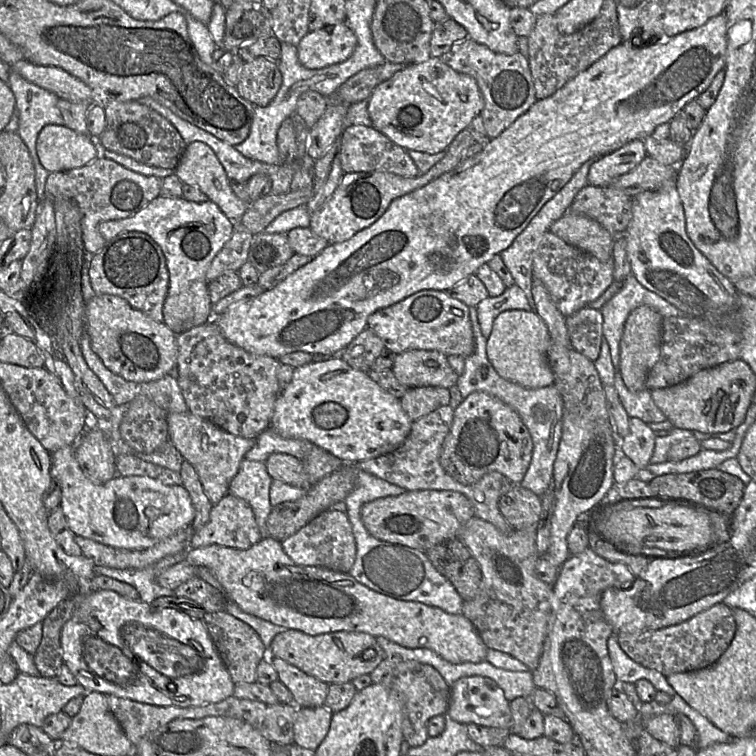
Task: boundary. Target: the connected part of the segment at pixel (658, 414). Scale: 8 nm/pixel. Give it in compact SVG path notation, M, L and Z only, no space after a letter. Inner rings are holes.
M620 360L618 361L617 375L613 385L628 416L637 417L646 424L665 421L667 419L665 414L655 405L648 388L639 392L631 392L625 386L620 372Z

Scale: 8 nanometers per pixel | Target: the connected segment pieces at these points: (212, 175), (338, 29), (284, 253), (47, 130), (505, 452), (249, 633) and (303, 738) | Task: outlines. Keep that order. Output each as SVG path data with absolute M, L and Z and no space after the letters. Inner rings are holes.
M193 142L188 144L178 165L174 169L174 174L183 184L189 184L199 188L232 222L237 222L248 208L249 203L240 200L232 191L229 182L230 179L222 164L214 151L205 143Z
M347 22L308 32L296 46L300 63L308 69L321 69L348 59L357 37Z
M262 231L252 237L248 250L248 261L259 273L262 273L284 264L293 255L294 252L288 243L286 234L269 234Z
M64 125L44 126L37 137L36 150L49 173L79 168L100 156L96 139Z
M475 391L454 409L452 426L440 452L440 464L457 482L471 485L492 471L521 484L530 465L533 442L518 413L498 398Z
M206 612L202 620L233 682L235 684L257 682L257 666L263 659L270 658L268 649L257 632L227 612Z
M326 707L298 708L293 725L293 744L315 751L325 739L333 713Z

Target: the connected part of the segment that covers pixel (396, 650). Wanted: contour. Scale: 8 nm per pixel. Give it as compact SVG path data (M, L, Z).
M380 636L376 637L379 646L385 652L386 657L399 657L406 661L416 661L422 664L427 664L435 668L443 679L446 681L449 687L452 687L459 679L470 676L482 676L488 677L494 680L497 685L503 690L505 698L508 702L517 697L529 698L531 693L535 690L536 686L533 682L532 671L528 671L529 668L518 659L502 651L488 649L486 654L486 661L478 663L451 663L436 652L428 648L410 649L403 647L395 642L388 640L387 638Z

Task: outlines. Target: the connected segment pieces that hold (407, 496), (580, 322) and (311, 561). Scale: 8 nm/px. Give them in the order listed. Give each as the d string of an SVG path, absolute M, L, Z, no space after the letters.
M452 490L405 491L397 496L387 496L367 502L361 508L361 520L372 536L422 551L457 537L459 529L474 516L474 508L470 500L464 494Z
M584 307L565 317L565 324L571 346L594 363L603 337L601 310Z
M326 510L295 534L281 541L285 553L297 565L315 566L348 573L356 559L356 541L346 512Z

